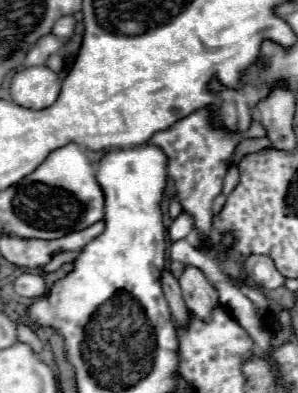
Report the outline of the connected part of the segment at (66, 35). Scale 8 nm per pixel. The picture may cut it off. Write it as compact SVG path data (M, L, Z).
M63 16L63 18L59 18L59 20L55 22L53 34L65 42L65 40L71 38L73 28L75 28L75 18L73 18L73 16Z

